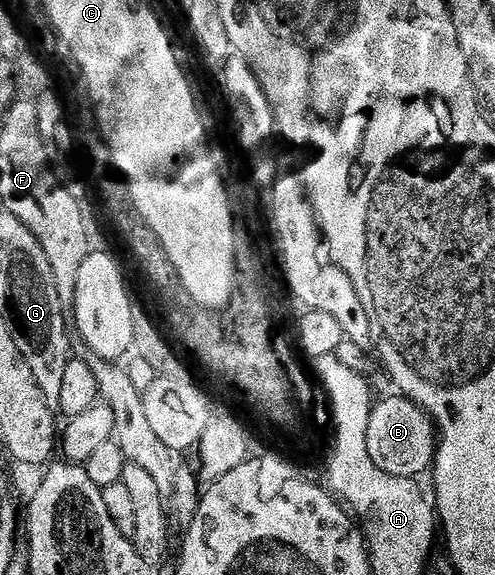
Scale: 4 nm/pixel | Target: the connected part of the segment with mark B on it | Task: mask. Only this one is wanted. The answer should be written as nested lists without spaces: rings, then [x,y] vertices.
[[[394,393],[391,399],[382,399],[373,404],[368,417],[366,433],[368,457],[384,473],[392,477],[422,477],[434,466],[434,453],[438,449],[438,437],[433,419],[417,407],[411,399]]]

